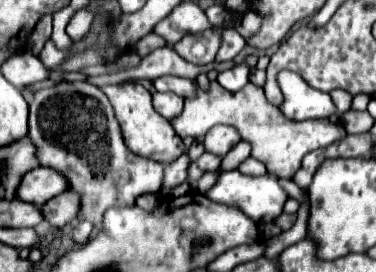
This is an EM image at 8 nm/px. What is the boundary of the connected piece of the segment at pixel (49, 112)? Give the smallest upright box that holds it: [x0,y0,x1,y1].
[30,82,164,228]

